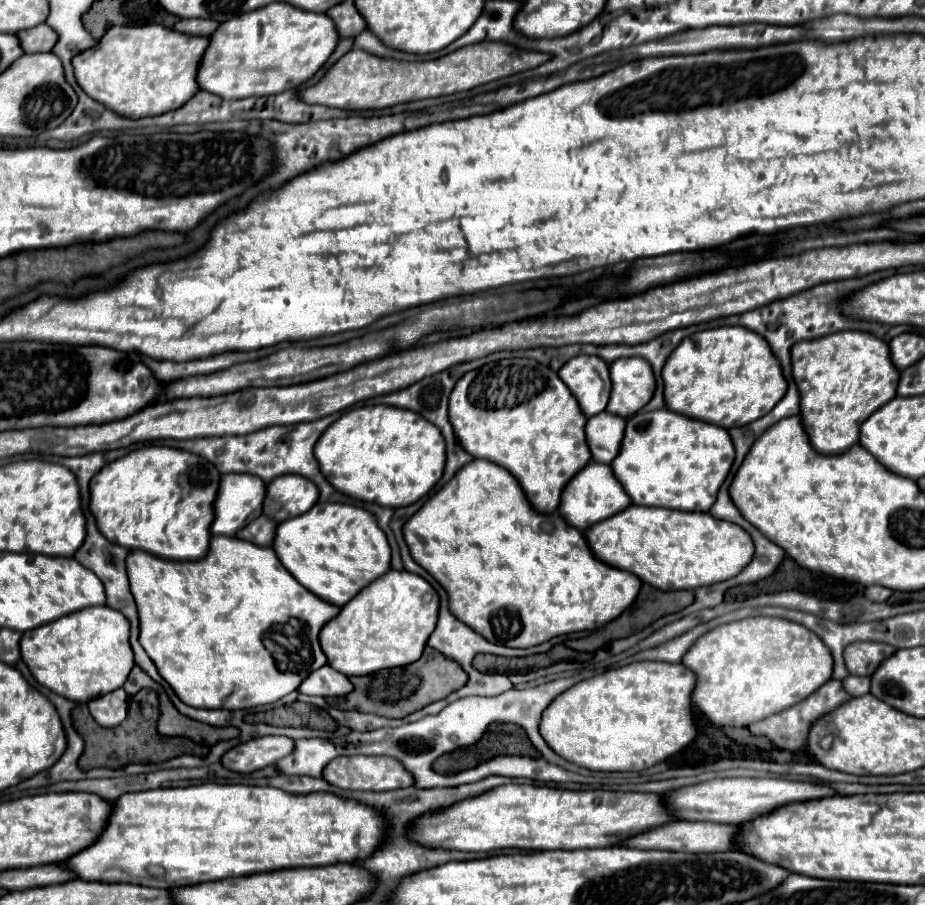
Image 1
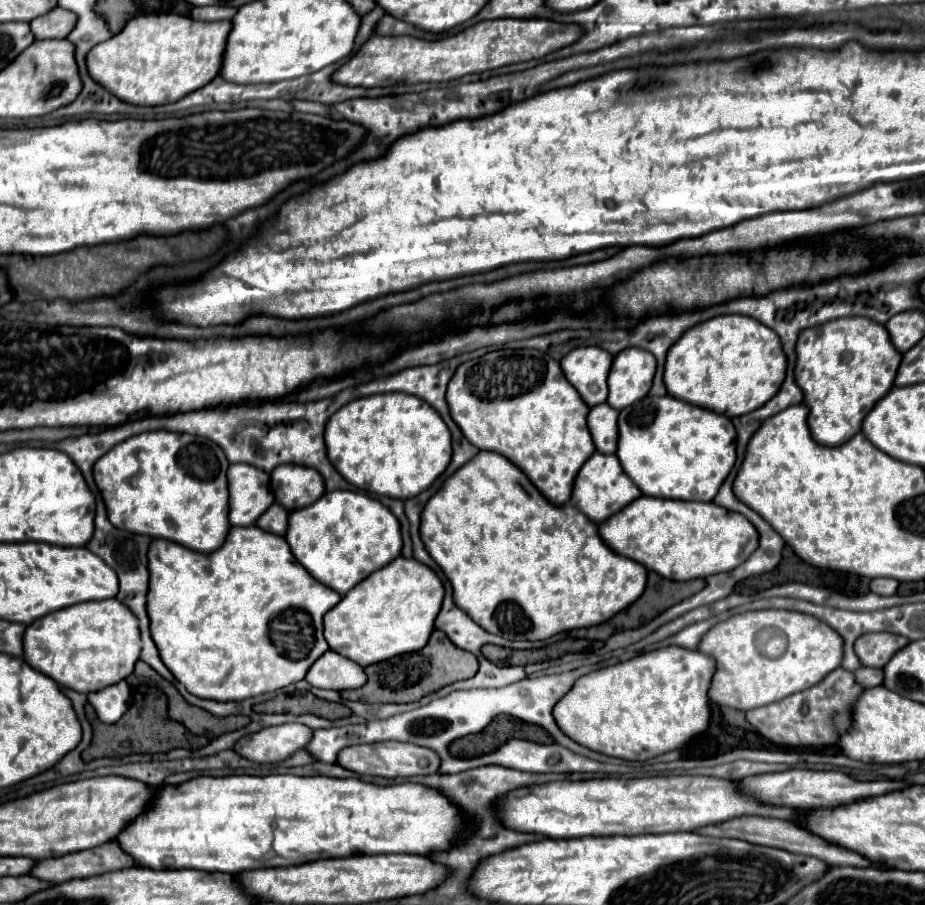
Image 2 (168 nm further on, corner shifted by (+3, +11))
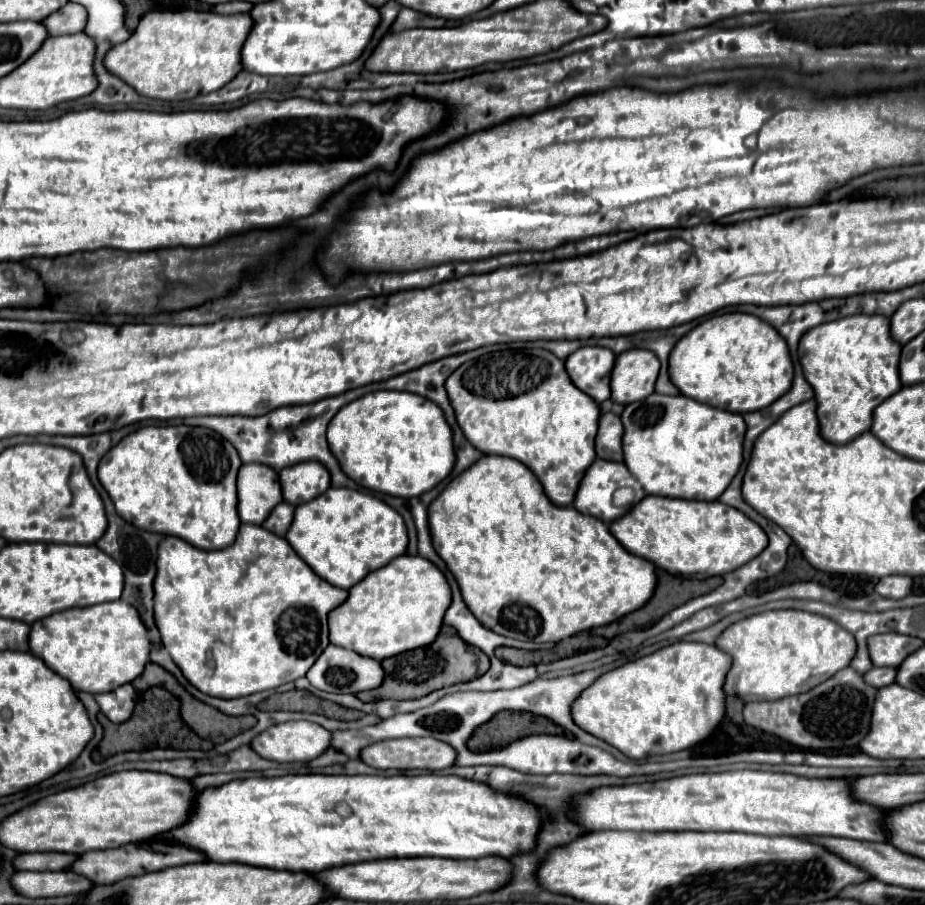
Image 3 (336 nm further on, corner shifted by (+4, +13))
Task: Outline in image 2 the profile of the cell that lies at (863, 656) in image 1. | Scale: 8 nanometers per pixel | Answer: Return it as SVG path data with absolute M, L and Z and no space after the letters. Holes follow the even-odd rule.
M867 633L855 641L855 653L865 667L885 667L887 661L905 645L907 637L893 633Z

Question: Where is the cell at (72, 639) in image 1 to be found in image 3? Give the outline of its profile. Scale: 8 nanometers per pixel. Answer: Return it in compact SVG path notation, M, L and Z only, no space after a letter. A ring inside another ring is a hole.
M118 599L92 607L66 609L36 621L30 631L30 651L70 681L76 691L96 695L114 691L114 687L132 683L142 675L150 657L150 641L138 611Z

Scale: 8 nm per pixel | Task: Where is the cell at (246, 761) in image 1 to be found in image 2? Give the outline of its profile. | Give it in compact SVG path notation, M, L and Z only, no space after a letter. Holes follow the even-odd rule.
M301 723L265 727L241 737L233 745L233 751L255 763L275 763L303 749L303 745L311 739L311 733L313 731Z

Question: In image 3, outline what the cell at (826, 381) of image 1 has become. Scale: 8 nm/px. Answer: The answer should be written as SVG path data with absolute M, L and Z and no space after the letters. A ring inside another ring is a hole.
M852 315L842 317L830 323L822 323L820 327L810 329L800 341L800 363L806 375L806 381L814 387L816 401L818 401L818 421L820 433L830 443L848 443L854 437L866 433L872 425L874 409L900 391L900 375L898 375L898 361L900 361L900 345L894 343L890 335L890 319L884 315Z

